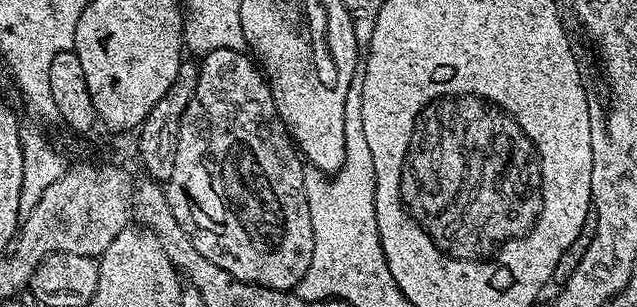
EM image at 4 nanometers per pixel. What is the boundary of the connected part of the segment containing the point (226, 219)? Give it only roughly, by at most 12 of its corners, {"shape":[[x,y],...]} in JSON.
{"shape":[[202,54],[165,192],[229,275],[294,290],[305,161],[258,64]]}

